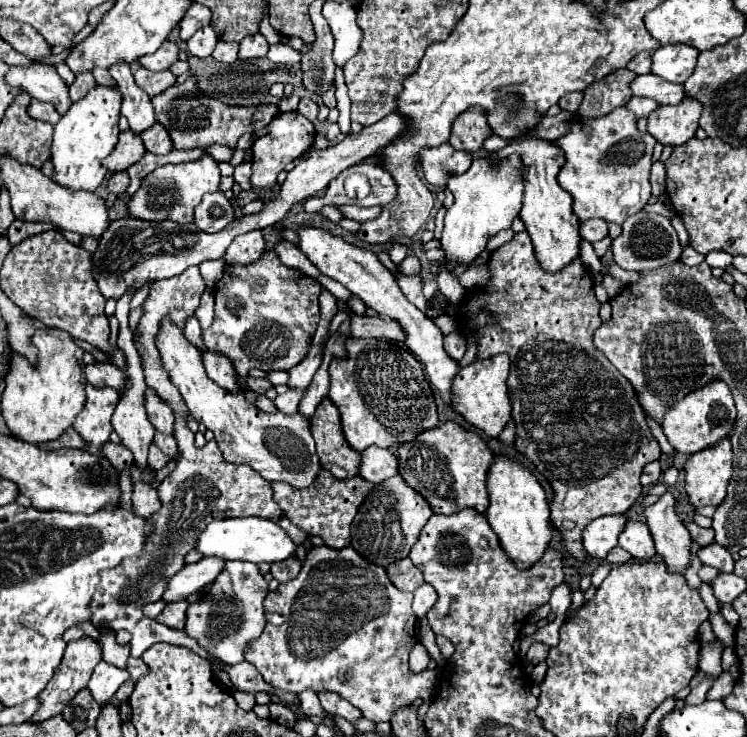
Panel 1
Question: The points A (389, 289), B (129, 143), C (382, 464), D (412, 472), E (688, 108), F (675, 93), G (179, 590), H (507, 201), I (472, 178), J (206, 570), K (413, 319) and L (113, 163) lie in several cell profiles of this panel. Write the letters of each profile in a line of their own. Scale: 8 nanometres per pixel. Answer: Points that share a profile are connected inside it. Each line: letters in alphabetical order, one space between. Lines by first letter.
A K
B L
C
D
E
F
G J
H I

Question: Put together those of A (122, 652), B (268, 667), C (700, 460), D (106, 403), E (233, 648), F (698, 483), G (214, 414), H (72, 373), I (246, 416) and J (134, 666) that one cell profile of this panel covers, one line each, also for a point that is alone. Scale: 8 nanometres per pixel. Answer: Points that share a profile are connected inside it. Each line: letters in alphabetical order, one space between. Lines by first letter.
A
B
C F
D
E
G I
H
J

